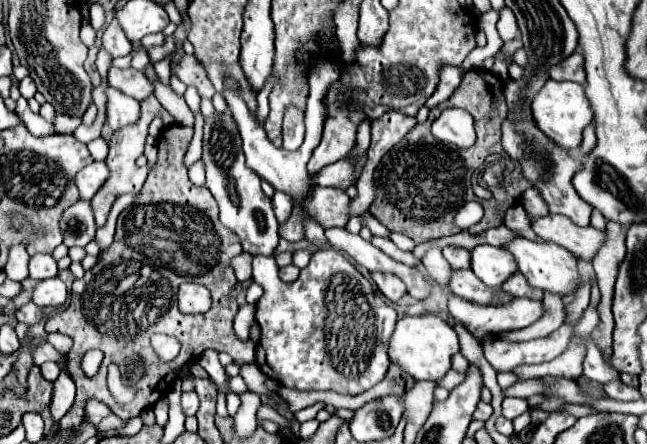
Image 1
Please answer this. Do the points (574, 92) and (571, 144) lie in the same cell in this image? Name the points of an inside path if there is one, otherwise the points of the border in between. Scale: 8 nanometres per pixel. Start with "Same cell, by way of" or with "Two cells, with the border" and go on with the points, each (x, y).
Same cell, by way of (562, 108), (556, 120)

